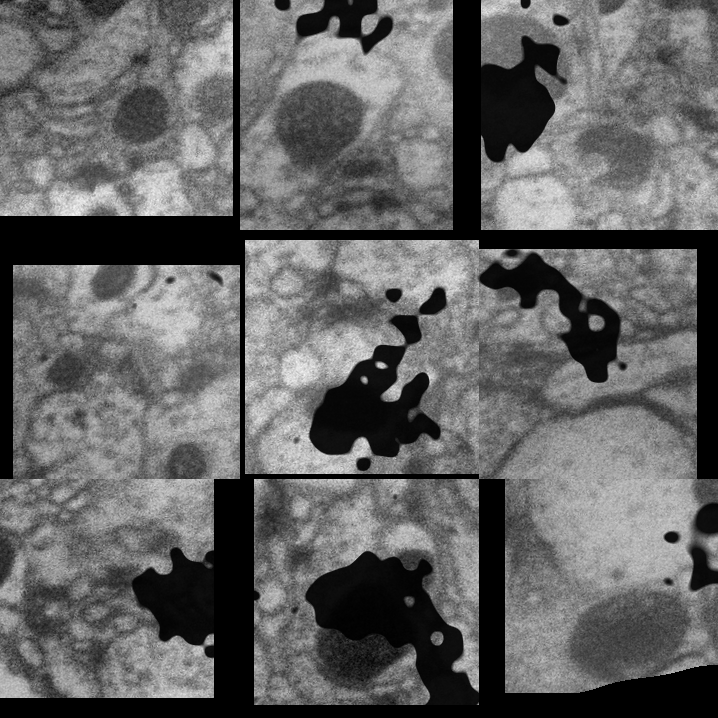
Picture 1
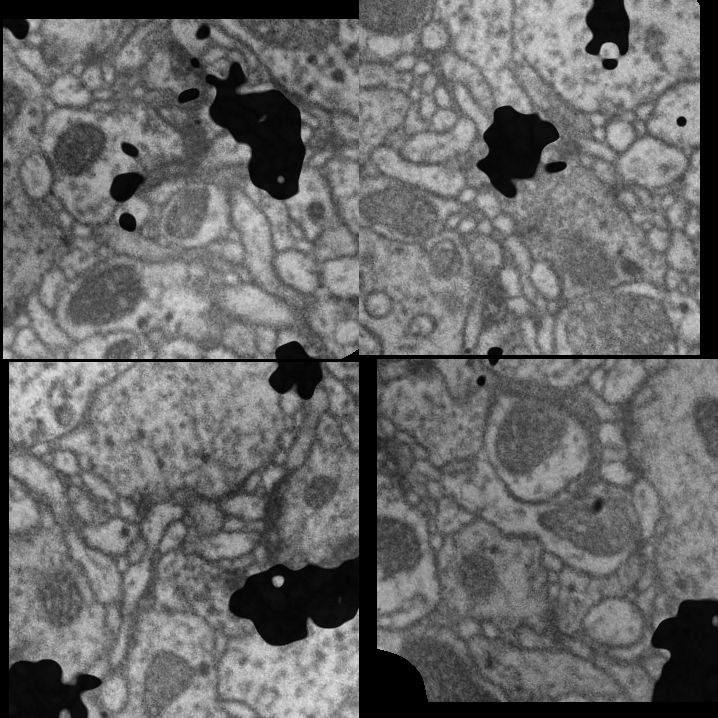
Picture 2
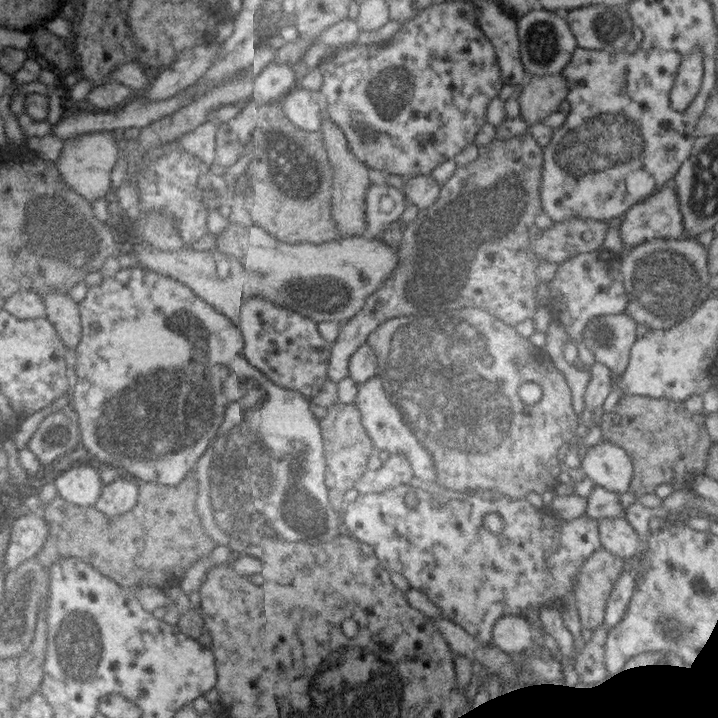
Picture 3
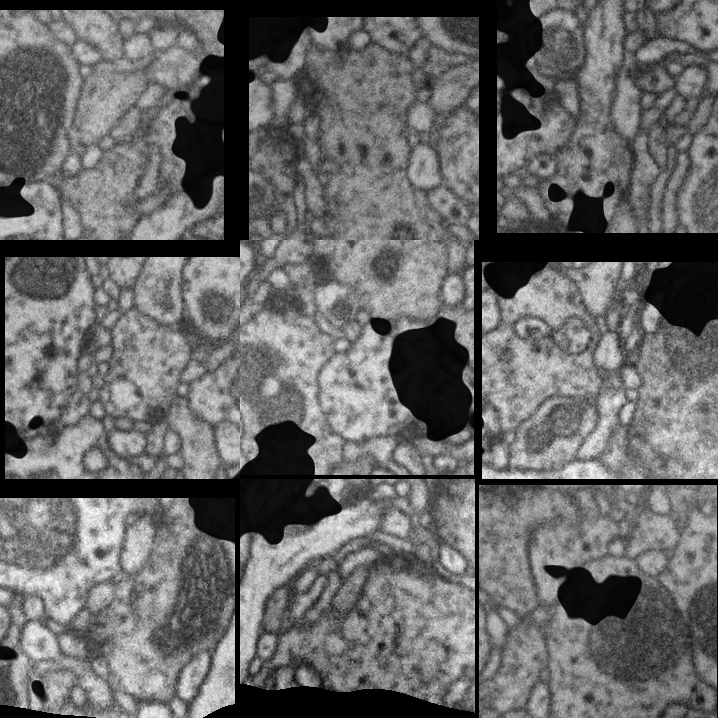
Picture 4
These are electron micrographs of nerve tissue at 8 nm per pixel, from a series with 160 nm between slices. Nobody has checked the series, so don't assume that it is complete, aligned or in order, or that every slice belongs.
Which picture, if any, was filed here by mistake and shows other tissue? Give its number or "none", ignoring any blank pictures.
1

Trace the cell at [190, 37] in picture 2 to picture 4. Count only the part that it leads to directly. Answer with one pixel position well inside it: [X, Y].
[597, 284]

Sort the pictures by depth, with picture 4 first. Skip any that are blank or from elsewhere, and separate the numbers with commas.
4, 2, 3

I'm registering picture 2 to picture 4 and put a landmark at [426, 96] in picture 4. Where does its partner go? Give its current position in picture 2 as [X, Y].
[61, 234]

